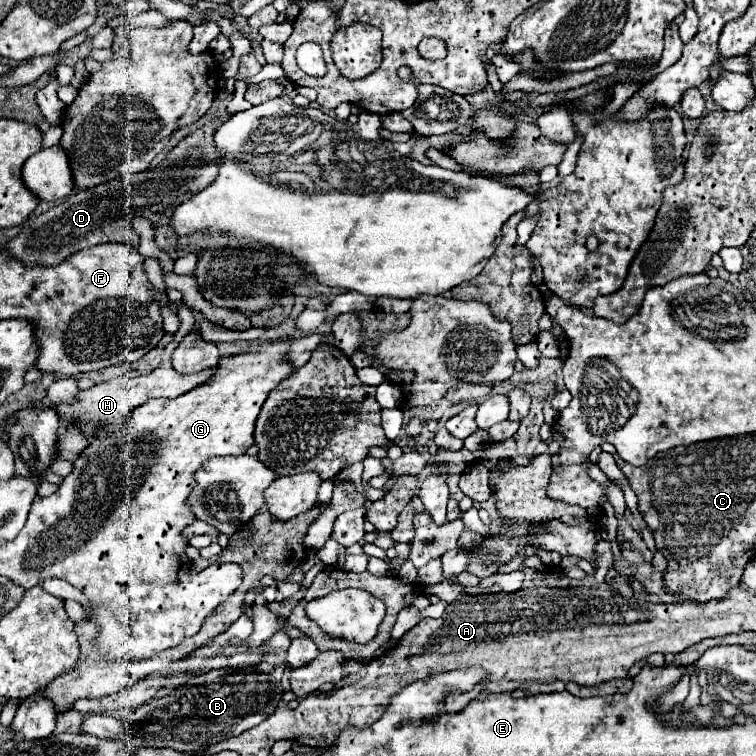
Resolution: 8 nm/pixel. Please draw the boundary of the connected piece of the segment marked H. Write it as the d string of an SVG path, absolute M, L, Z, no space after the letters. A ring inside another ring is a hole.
M182 305L177 315L181 320L181 325L173 336L173 340L162 350L162 362L156 370L152 370L150 374L140 376L140 378L120 376L120 378L114 378L114 380L96 384L94 388L90 388L86 392L80 392L78 394L78 400L74 404L70 404L70 406L54 406L58 410L58 414L64 416L64 418L70 418L70 420L80 422L82 428L84 428L84 432L86 432L86 436L90 436L90 438L102 438L102 436L112 434L120 424L124 424L124 420L130 416L130 412L134 408L146 404L148 400L154 400L154 398L170 398L170 400L174 400L180 394L190 392L192 388L208 382L214 376L216 366L214 368L206 368L206 370L196 372L196 374L180 374L180 372L176 372L172 368L171 357L175 347L193 329L195 324L192 311L187 306ZM86 422L90 422L90 424L86 424Z

